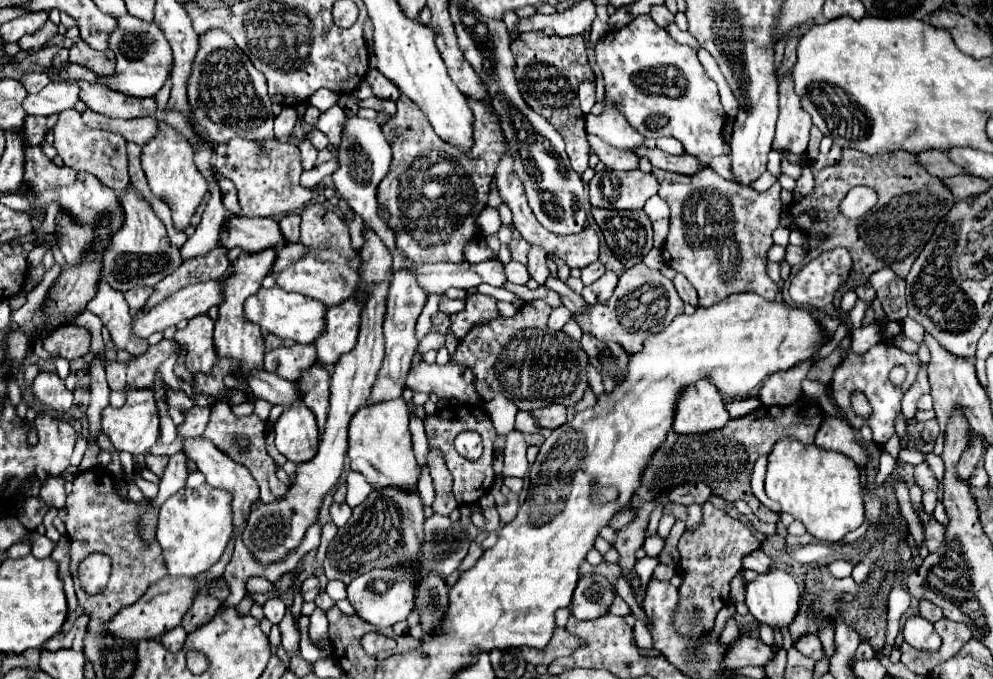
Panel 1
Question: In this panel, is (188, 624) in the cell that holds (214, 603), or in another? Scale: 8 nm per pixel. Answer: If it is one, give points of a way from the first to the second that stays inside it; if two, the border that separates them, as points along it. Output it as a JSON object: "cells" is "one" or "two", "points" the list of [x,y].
{"cells":"one","points":[[201,605],[196,620]]}

